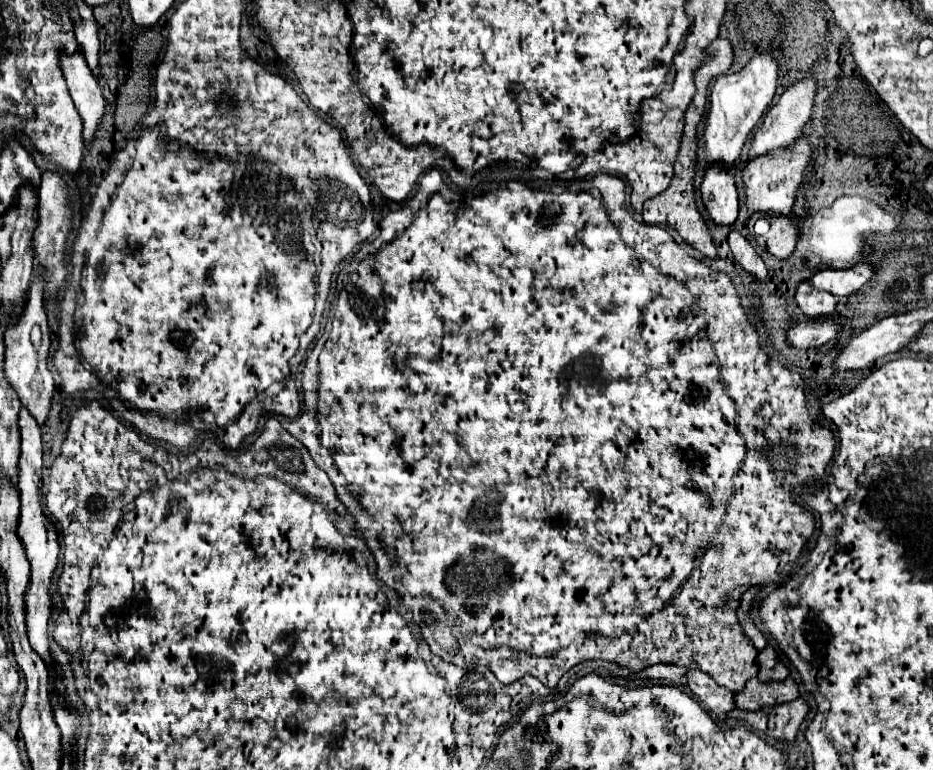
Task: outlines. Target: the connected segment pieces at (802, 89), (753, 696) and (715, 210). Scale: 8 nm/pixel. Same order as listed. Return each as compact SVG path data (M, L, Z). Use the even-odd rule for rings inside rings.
M804 77L796 83L792 83L780 97L780 101L768 109L766 117L764 117L764 123L762 127L754 133L754 139L752 139L752 147L750 147L750 153L748 153L748 159L754 159L758 155L764 155L772 149L780 149L780 147L788 147L794 143L794 139L800 135L800 129L802 125L810 119L812 115L812 105L814 105L814 97L816 97L816 91L818 91L818 81L812 79L812 77Z
M792 677L784 681L750 679L746 687L736 695L736 707L746 711L758 711L764 705L788 703L792 699L798 699L798 695L798 685Z
M714 163L708 171L706 177L702 181L702 199L704 205L710 213L710 217L720 223L720 225L732 225L738 217L738 187L736 187L736 179L734 179L734 169L724 169L720 163Z

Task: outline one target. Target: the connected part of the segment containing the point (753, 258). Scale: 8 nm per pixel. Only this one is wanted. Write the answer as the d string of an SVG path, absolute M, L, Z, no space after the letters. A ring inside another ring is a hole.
M732 229L728 233L728 243L730 243L730 249L736 257L736 261L746 269L750 271L752 275L756 275L758 279L764 279L766 277L766 265L762 261L762 257L756 253L756 249L752 247L752 243L738 231L738 229Z

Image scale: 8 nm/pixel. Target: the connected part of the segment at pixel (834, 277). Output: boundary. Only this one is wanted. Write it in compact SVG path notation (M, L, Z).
M860 261L858 265L850 267L850 269L824 269L818 271L810 283L816 289L828 291L836 297L848 297L852 293L856 293L864 283L870 281L870 277L874 275L874 265L868 261Z

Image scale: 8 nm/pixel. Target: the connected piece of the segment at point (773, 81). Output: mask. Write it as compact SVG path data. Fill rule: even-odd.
M764 51L756 55L752 61L748 61L748 65L744 65L738 73L718 77L710 93L710 111L704 129L708 165L712 165L714 161L722 161L722 165L730 167L740 157L740 151L750 131L756 127L766 107L774 99L778 87L778 71L780 69L776 57L770 51Z

